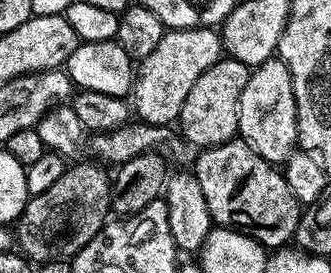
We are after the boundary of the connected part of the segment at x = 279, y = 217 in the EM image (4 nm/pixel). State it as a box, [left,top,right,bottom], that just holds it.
[195,137,303,249]

